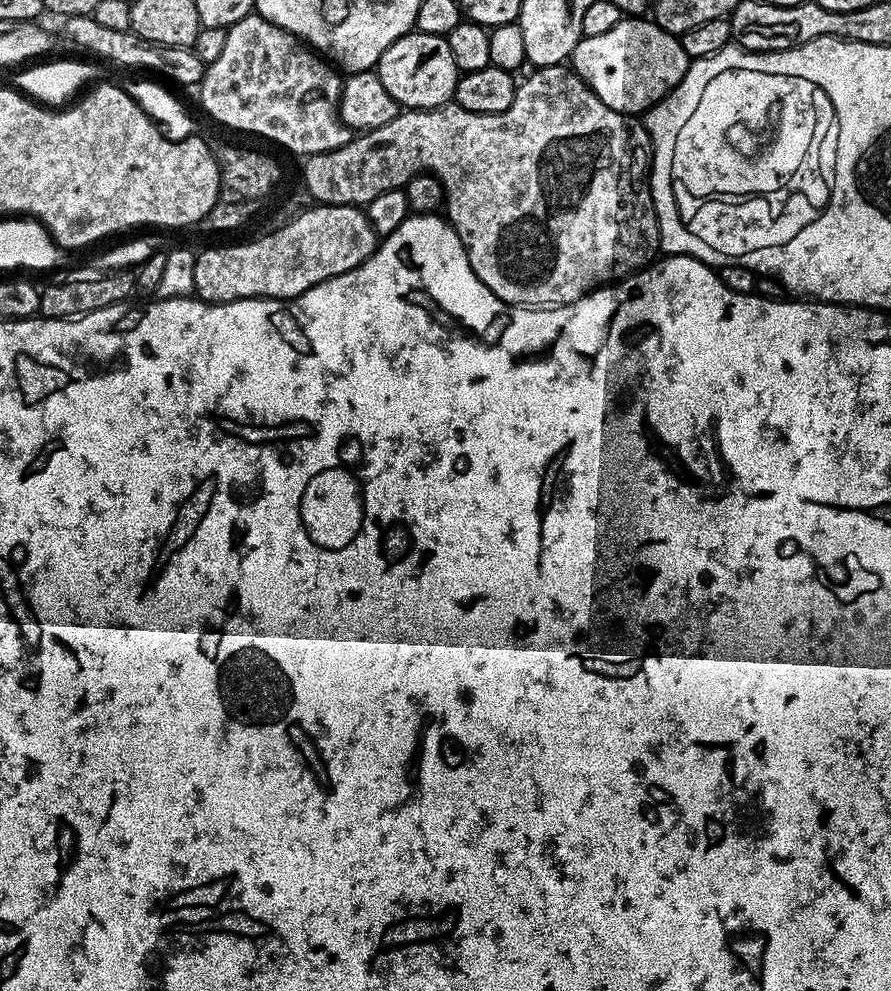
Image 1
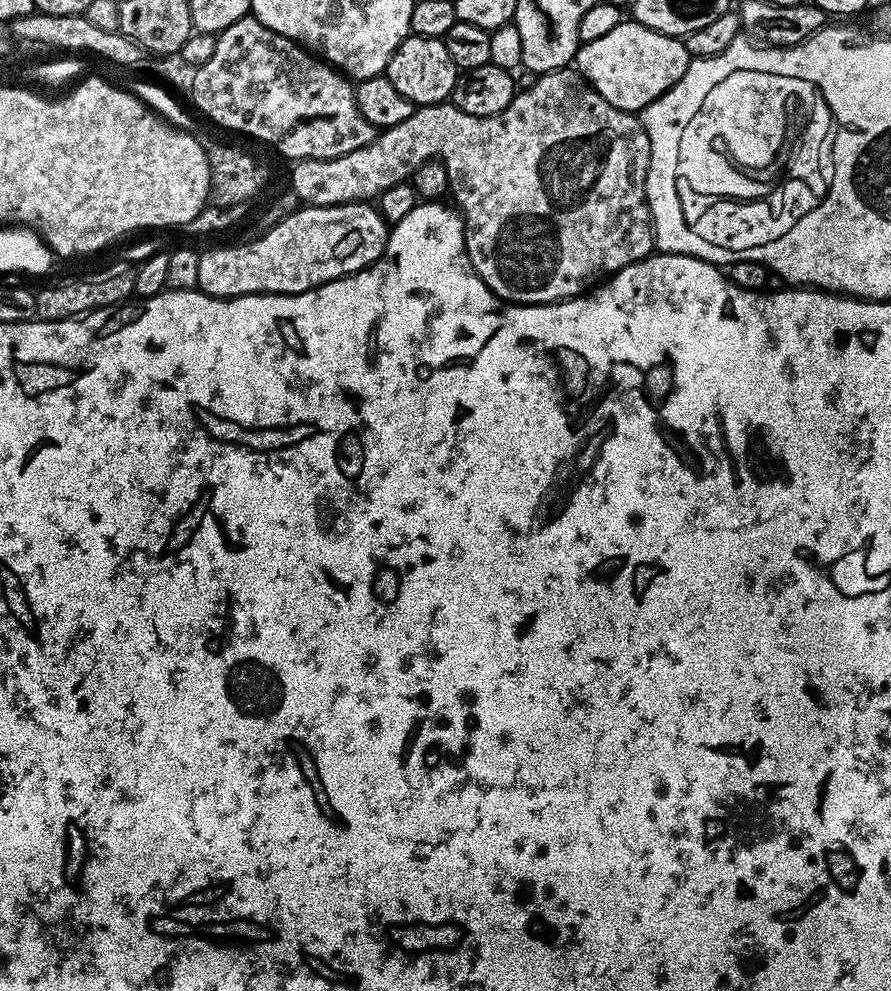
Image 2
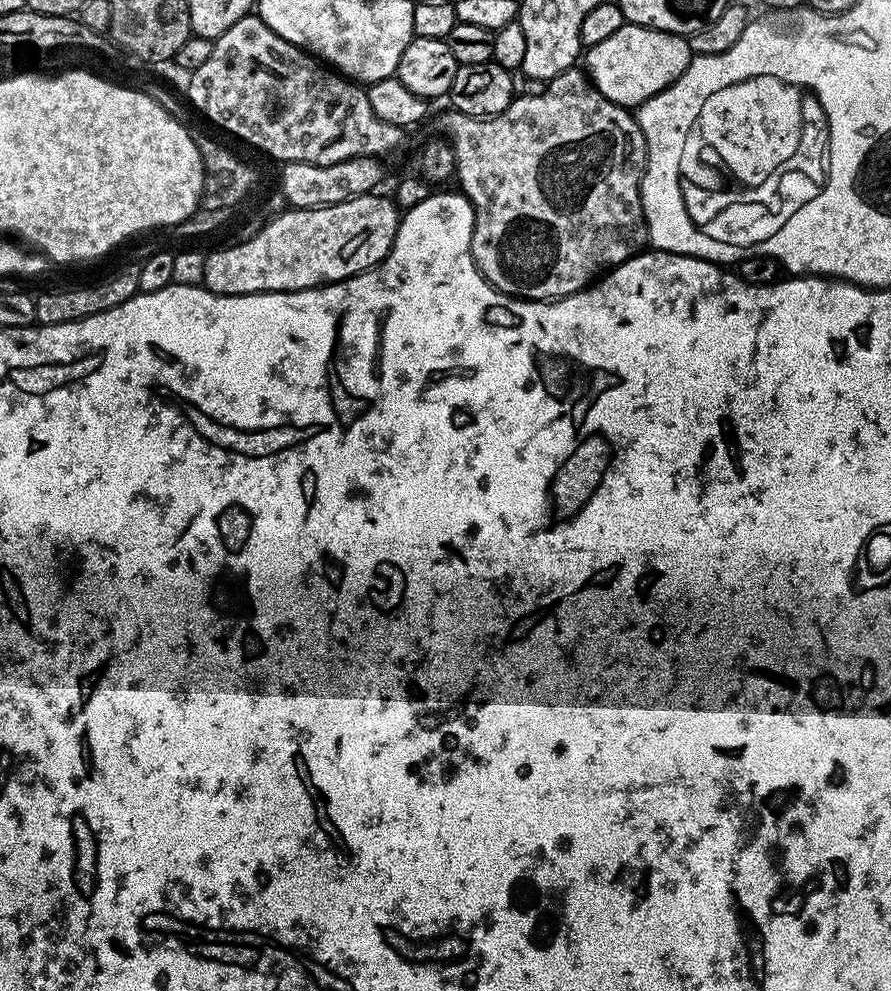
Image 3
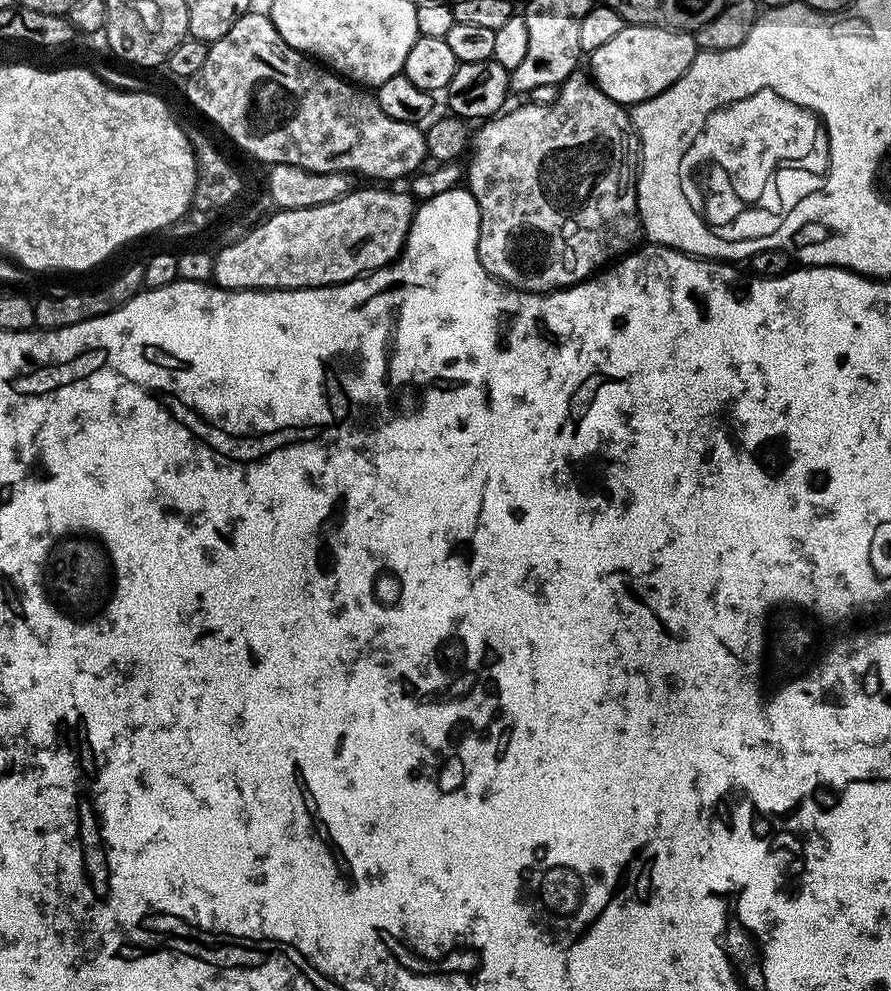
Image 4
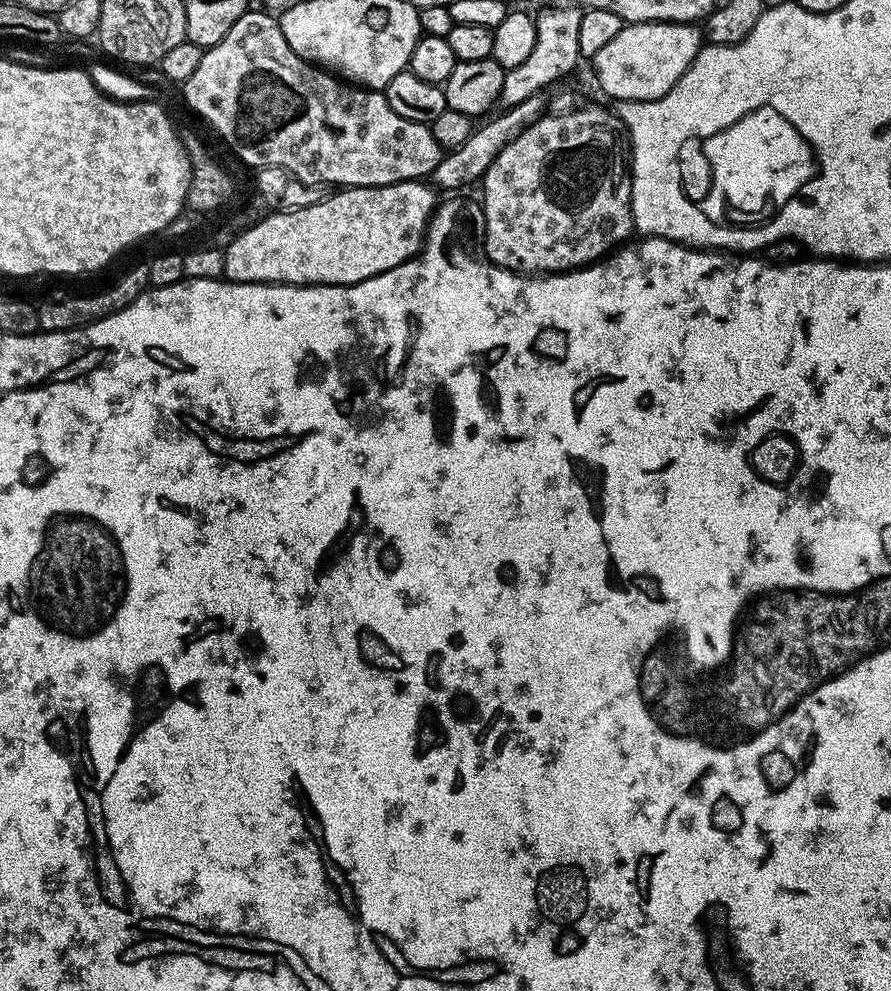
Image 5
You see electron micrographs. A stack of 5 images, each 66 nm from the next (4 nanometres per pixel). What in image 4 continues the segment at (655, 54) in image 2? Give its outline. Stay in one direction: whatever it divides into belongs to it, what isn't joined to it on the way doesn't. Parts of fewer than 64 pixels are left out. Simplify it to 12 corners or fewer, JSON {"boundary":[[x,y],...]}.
{"boundary":[[625,26],[590,54],[615,104],[662,94],[690,66],[696,37]]}

